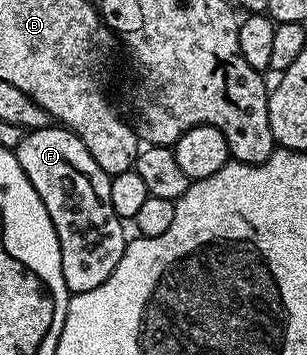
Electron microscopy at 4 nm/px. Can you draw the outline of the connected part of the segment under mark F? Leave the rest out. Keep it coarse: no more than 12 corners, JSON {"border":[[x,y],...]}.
{"border":[[58,124],[20,168],[56,228],[64,284],[92,292],[128,241],[111,175]]}

